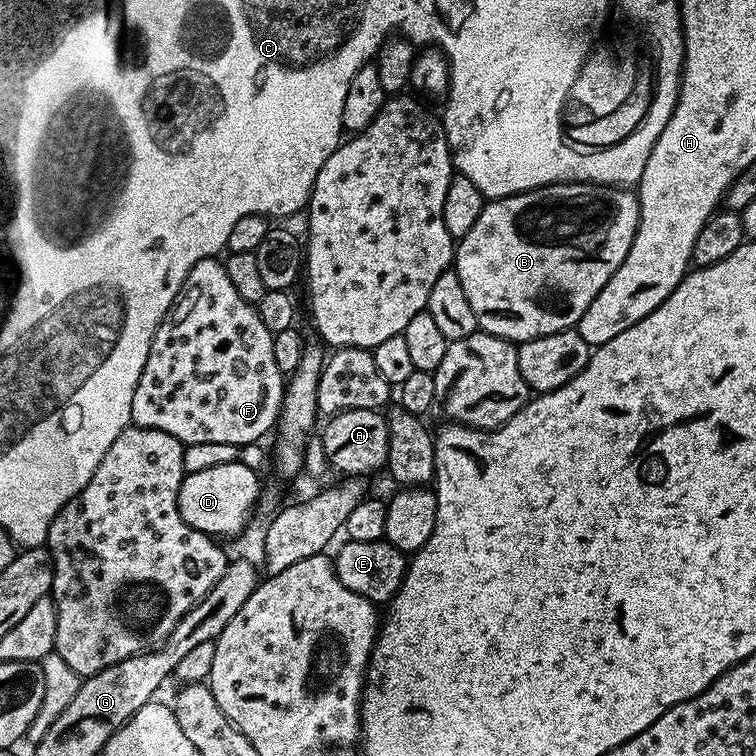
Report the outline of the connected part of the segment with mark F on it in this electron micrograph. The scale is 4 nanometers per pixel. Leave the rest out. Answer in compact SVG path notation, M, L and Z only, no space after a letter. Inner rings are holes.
M213 258L198 262L190 270L190 274L184 283L184 289L180 291L176 303L172 305L172 311L160 323L154 334L150 354L146 358L146 366L142 370L142 378L134 390L131 423L137 428L153 428L154 430L162 430L166 434L174 434L174 438L178 438L186 446L198 442L226 442L227 444L241 446L263 441L263 436L271 428L273 431L277 427L286 383L285 373L280 372L278 365L274 362L273 335L270 330L266 330L266 326L262 326L262 318L258 318L255 307L247 304L242 298L242 294L238 294L238 290L234 290L234 285L230 283L230 277L226 274L224 265L219 259Z

